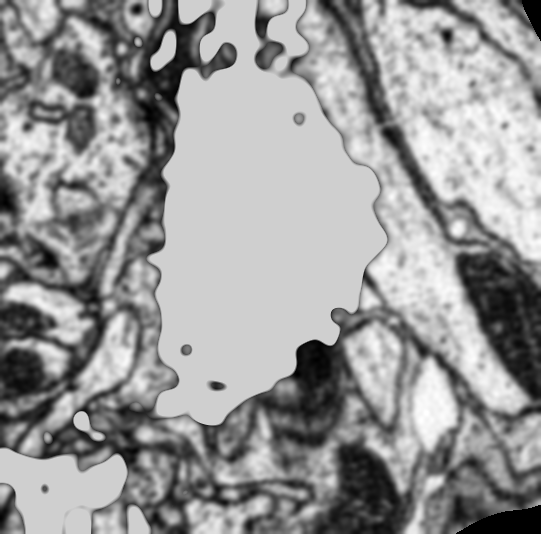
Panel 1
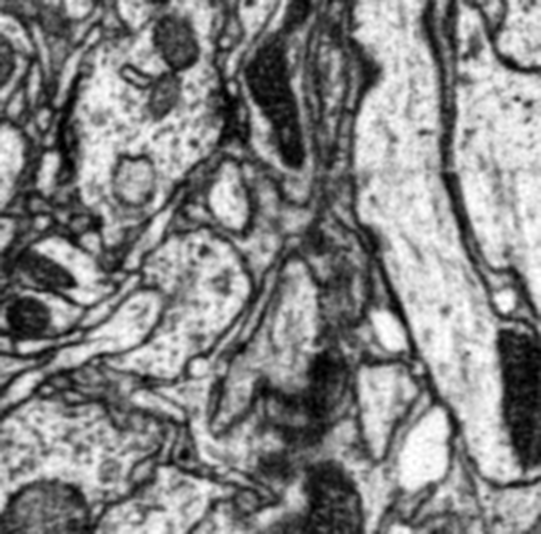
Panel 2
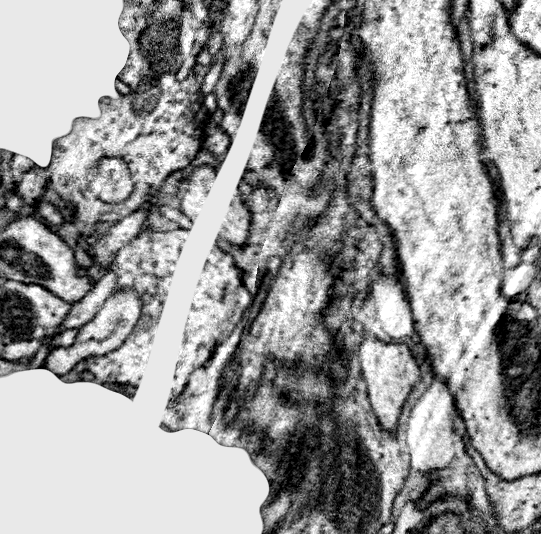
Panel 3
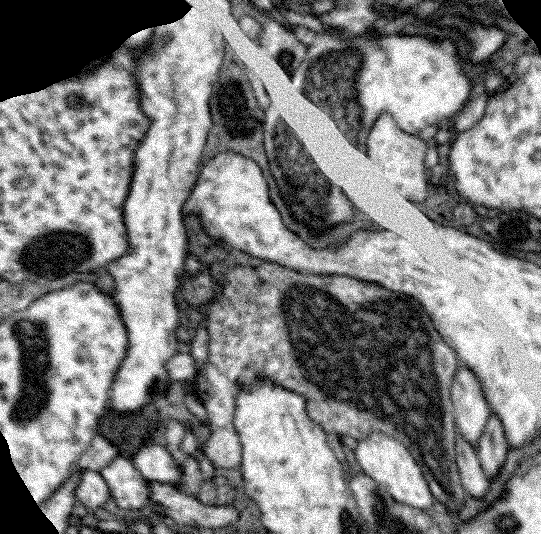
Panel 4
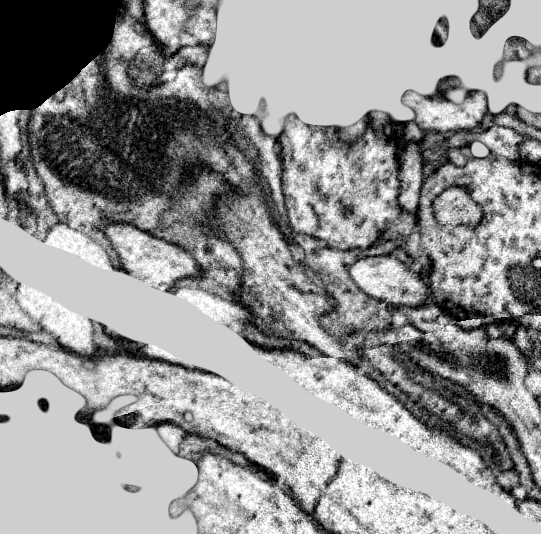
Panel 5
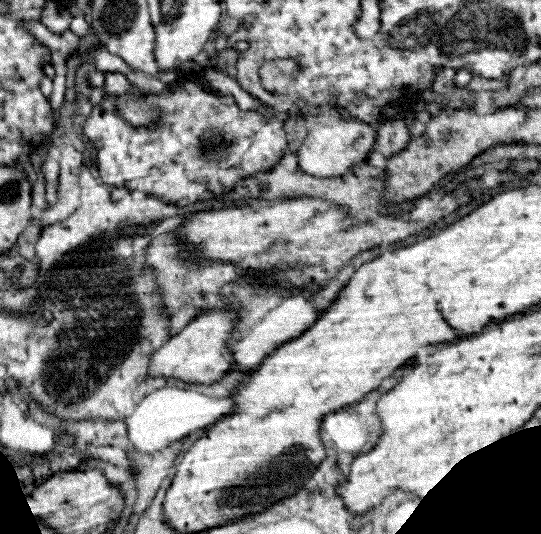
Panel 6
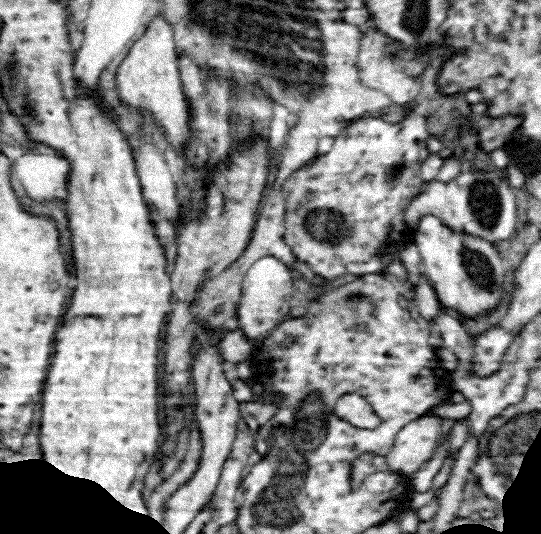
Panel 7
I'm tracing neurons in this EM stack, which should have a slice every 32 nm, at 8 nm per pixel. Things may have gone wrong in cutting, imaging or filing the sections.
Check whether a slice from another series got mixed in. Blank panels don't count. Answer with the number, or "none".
4

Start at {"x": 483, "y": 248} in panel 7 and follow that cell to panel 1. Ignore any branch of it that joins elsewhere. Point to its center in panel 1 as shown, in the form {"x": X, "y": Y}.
{"x": 27, "y": 308}

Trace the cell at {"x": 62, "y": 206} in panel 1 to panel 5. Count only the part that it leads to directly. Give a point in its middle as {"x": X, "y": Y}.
{"x": 453, "y": 207}

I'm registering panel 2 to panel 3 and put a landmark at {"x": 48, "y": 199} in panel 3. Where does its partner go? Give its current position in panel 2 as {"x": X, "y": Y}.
{"x": 75, "y": 212}

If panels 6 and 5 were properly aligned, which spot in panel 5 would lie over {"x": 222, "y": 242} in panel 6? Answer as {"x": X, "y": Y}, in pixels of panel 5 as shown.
{"x": 257, "y": 245}

